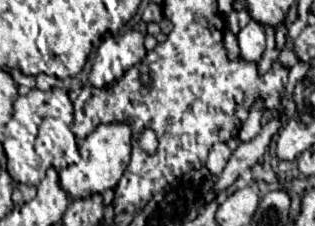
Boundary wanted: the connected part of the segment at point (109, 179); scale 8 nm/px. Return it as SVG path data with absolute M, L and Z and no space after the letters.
M110 122L96 126L80 144L80 162L70 164L68 168L60 170L60 184L72 198L86 198L90 194L104 194L110 188L116 188L124 170L130 162L130 138L132 126L128 122Z

